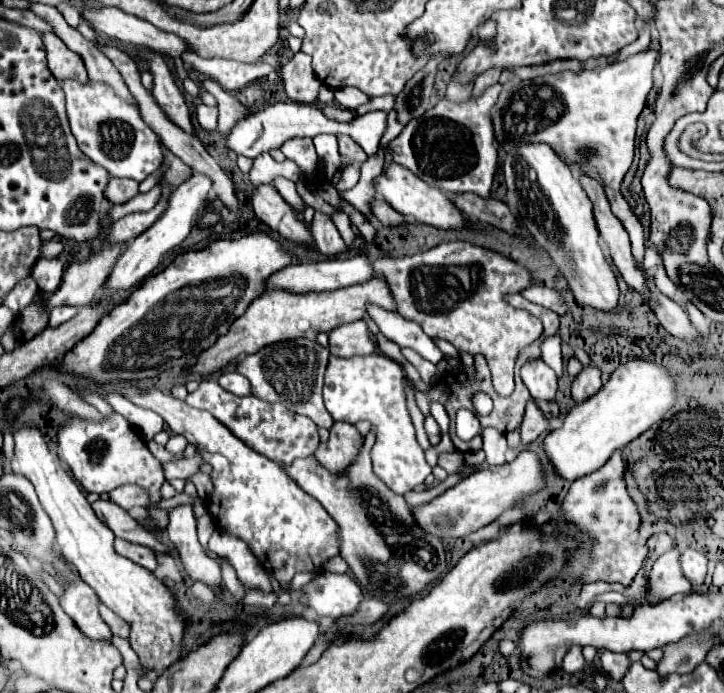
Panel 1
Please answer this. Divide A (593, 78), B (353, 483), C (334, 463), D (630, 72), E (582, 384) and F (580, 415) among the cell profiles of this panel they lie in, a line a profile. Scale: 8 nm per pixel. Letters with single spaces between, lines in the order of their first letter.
A D
B
C
E
F

